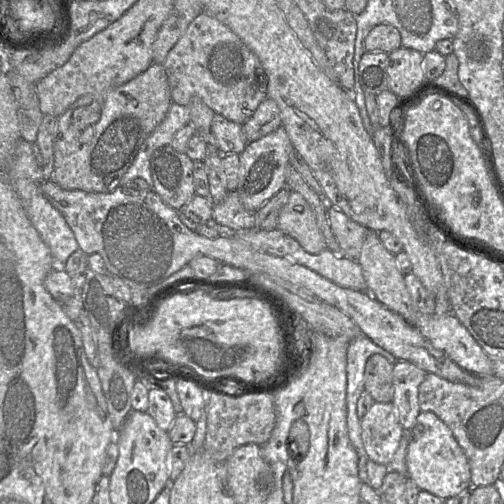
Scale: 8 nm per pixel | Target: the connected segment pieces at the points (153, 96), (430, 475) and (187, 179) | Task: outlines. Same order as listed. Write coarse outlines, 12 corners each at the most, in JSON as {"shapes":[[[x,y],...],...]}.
{"shapes":[[[165,68],[105,95],[84,132],[58,117],[52,180],[109,193],[172,104]],[[421,411],[407,476],[446,500],[469,491],[470,464],[452,430]],[[171,145],[150,158],[153,190],[177,211],[195,195],[194,162]]]}

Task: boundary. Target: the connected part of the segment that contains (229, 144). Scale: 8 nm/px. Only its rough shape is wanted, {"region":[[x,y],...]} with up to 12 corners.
{"region":[[215,114],[211,132],[222,155],[248,144],[243,125]]}

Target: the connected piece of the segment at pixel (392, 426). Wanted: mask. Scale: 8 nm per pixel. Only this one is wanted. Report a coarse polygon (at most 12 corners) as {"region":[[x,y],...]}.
{"region":[[392,402],[360,419],[367,456],[389,465],[404,434]]}

